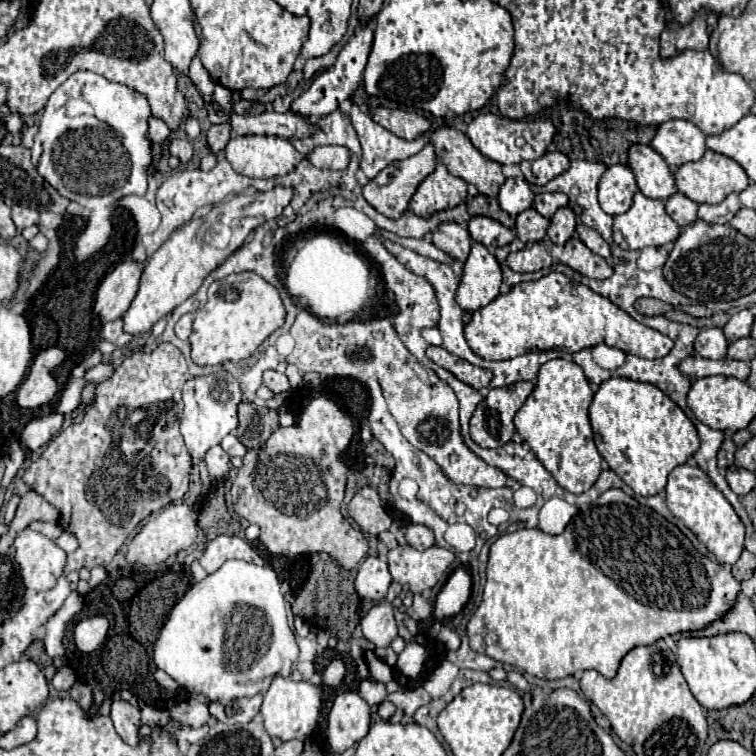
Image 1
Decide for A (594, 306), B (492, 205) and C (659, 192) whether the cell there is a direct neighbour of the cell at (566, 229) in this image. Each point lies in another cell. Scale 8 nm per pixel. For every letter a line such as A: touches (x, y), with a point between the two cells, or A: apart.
A: apart
B: apart
C: apart

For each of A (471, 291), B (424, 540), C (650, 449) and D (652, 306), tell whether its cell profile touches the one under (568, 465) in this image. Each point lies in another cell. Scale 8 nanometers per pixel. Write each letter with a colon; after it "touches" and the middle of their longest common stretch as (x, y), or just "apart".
A: apart
B: apart
C: touches (593, 432)
D: apart

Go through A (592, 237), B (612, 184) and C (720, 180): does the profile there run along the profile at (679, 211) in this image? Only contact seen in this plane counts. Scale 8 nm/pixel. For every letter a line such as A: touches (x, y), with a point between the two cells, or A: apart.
A: apart
B: apart
C: touches (688, 197)

